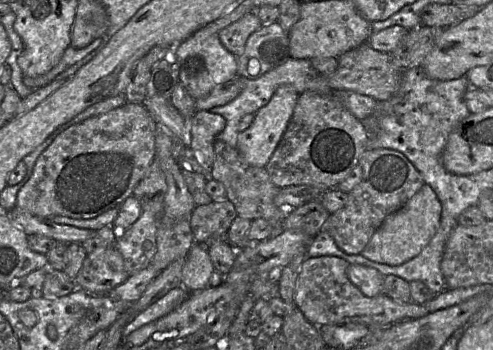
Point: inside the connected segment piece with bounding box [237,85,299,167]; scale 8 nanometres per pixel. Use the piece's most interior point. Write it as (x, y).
(256, 144)

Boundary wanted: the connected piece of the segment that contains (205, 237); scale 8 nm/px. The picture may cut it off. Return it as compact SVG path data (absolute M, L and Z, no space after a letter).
M228 200L196 206L189 216L194 241L209 244L216 240L226 240L226 234L236 217L236 209Z

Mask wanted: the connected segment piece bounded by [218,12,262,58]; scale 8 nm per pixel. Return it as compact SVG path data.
M256 12L245 14L237 21L218 32L223 46L237 58L244 52L250 35L262 27L262 22Z

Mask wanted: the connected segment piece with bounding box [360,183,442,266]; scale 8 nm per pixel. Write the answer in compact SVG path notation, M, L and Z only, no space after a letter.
M424 183L422 188L400 210L389 215L385 219L383 224L374 233L374 235L360 254L371 261L382 264L391 266L398 266L403 264L404 262L417 256L429 243L438 229L441 211L442 206L436 193L431 188L431 186Z

